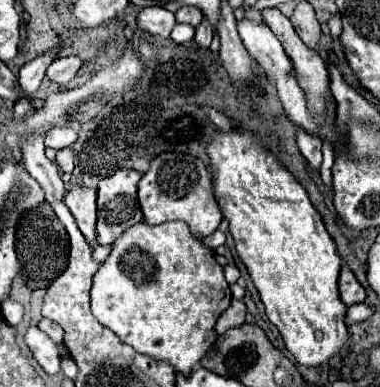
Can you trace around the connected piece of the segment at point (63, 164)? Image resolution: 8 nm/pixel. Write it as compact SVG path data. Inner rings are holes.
M71 148L57 150L57 166L63 172L71 172L73 170L73 152L71 152Z

